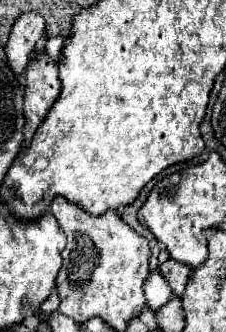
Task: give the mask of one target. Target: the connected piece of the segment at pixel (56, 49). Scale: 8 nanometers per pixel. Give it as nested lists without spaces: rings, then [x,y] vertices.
[[[50,37],[50,41],[46,43],[46,53],[48,53],[50,57],[54,57],[54,61],[58,61],[58,57],[60,57],[62,43],[64,43],[62,37]]]

